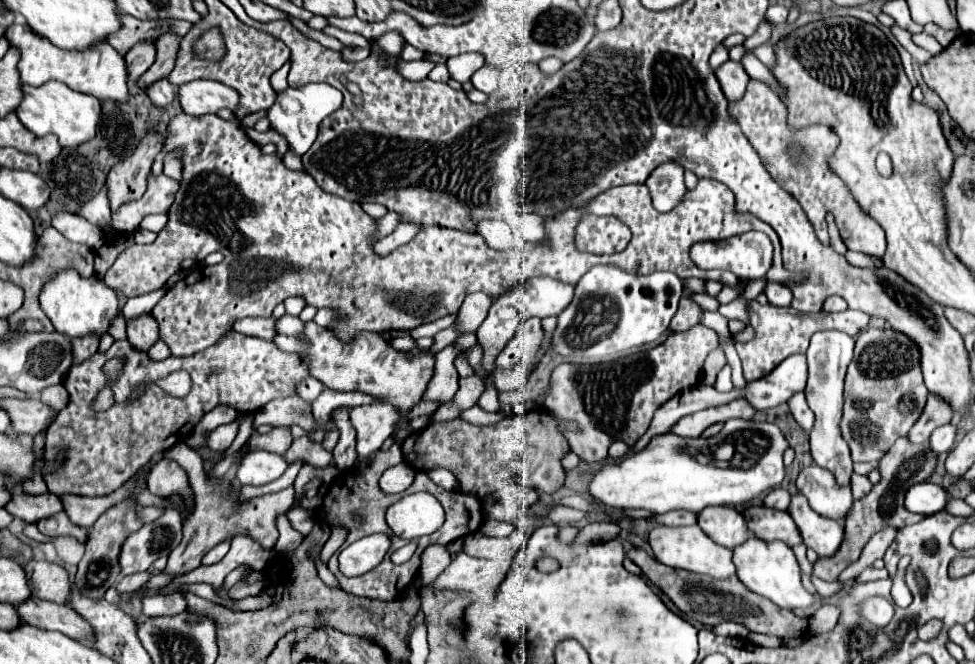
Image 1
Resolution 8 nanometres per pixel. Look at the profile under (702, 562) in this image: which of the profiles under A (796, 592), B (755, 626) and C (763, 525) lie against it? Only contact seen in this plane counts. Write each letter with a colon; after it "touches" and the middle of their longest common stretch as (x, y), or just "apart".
A: touches (734, 563)
B: touches (693, 572)
C: apart

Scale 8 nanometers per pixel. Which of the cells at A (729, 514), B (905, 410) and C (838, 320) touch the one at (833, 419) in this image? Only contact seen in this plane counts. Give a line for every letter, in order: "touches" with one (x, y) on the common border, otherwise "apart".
A: apart
B: touches (842, 404)
C: touches (828, 329)

